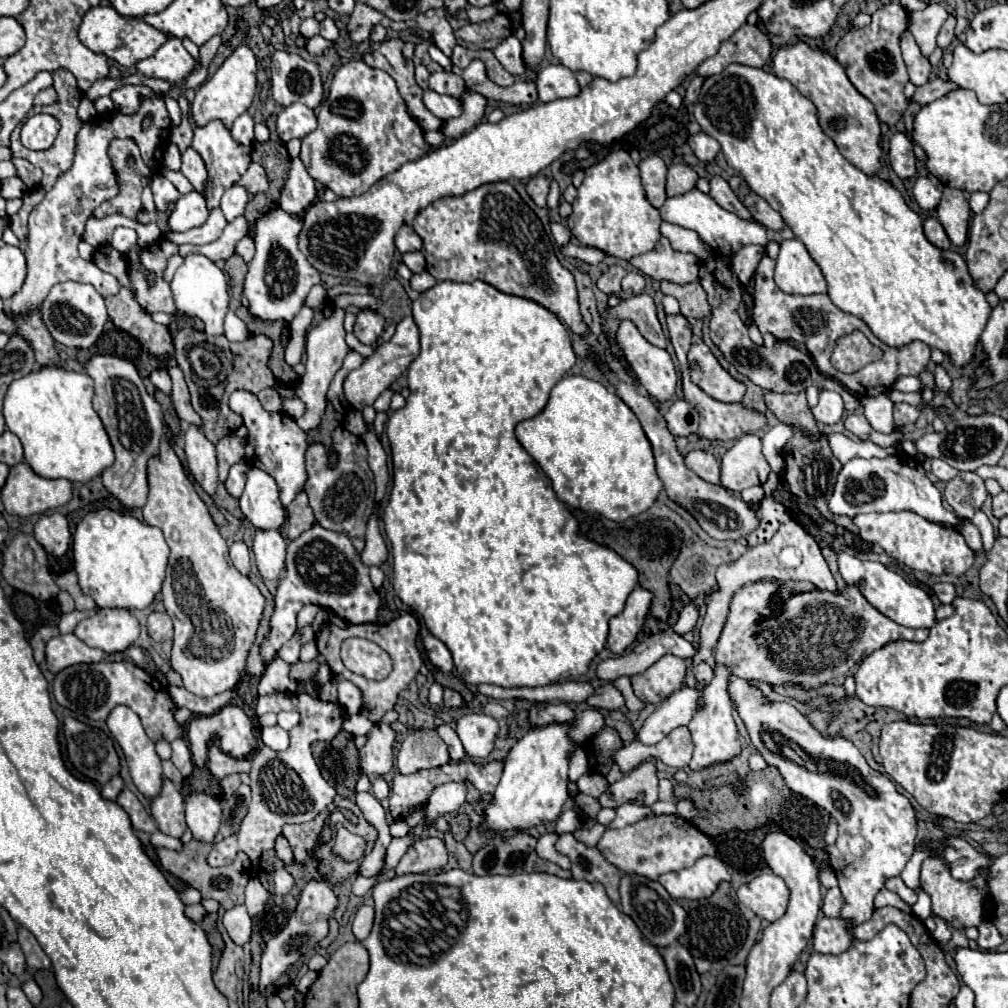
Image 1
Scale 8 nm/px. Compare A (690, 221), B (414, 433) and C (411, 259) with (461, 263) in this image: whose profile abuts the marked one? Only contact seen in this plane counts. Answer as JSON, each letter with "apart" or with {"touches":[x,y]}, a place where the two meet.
{"A":"apart","B":{"touches":[512,295]},"C":{"touches":[424,259]}}

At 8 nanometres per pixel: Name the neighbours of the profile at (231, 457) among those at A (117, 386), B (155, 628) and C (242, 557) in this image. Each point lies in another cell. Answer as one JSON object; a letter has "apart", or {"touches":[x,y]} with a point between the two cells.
{"A":"apart","B":"apart","C":"apart"}

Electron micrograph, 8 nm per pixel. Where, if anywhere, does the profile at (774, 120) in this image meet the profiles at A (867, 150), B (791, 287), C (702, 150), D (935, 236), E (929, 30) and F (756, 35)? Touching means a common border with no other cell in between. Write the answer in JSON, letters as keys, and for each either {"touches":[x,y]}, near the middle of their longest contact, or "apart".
{"A":{"touches":[819,125]},"B":{"touches":[814,261]},"C":{"touches":[714,139]},"D":{"touches":[930,241]},"E":"apart","F":{"touches":[736,63]}}

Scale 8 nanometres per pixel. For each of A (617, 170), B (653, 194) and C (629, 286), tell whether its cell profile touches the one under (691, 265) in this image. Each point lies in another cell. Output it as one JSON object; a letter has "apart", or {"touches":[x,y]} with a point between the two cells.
{"A":{"touches":[646,251]},"B":"apart","C":{"touches":[640,272]}}

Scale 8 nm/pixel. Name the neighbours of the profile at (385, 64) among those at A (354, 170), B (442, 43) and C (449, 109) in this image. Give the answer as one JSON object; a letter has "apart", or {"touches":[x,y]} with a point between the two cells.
{"A":{"touches":[398,91]},"B":"apart","C":{"touches":[430,109]}}

